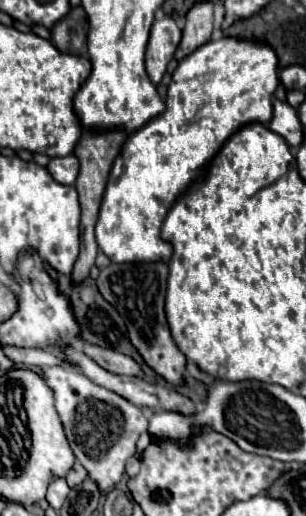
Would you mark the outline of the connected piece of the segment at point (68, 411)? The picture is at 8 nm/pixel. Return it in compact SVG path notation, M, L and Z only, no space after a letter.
M52 366L44 370L44 378L56 396L56 412L64 424L66 438L76 460L88 470L102 490L112 490L124 474L124 464L136 454L136 442L142 432L148 432L146 414L130 404L126 398L96 386L86 376L66 370L62 366Z

